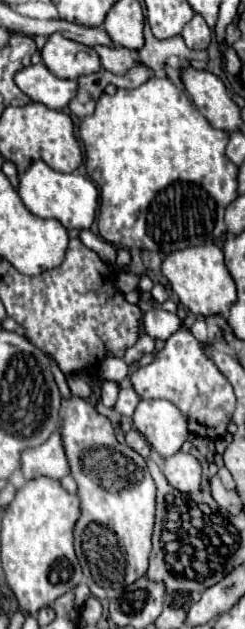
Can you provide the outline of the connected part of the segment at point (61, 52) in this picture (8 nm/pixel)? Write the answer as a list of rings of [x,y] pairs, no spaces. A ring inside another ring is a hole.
[[[61,33],[49,35],[41,57],[47,69],[61,79],[77,79],[101,69],[99,55],[93,47],[71,41]]]

